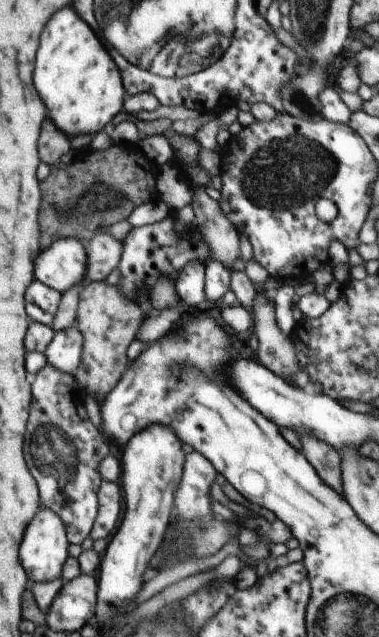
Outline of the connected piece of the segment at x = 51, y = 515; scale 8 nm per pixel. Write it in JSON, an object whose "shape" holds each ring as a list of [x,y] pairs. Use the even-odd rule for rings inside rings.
{"shape":[[[43,506],[39,511],[39,519],[35,519],[35,523],[31,523],[31,531],[27,531],[27,539],[23,539],[23,551],[19,551],[19,555],[23,555],[23,567],[27,567],[27,575],[31,575],[35,585],[63,575],[70,542],[67,541],[67,535],[68,529],[61,516]]]}

